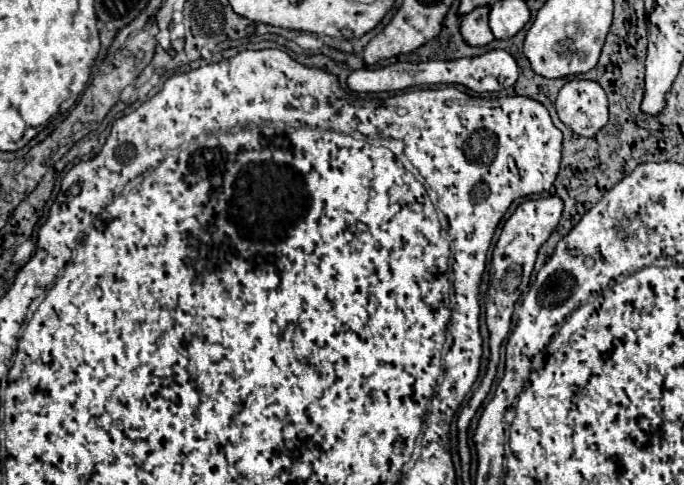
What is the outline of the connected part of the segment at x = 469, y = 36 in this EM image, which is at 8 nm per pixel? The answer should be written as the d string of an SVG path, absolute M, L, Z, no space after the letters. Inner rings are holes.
M478 7L478 9L470 11L466 17L462 17L460 33L468 45L484 47L494 39L494 35L490 33L490 29L486 25L488 11L490 11L490 7Z

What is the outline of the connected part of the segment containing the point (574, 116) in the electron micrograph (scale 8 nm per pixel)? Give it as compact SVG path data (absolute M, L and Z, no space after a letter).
M570 79L558 93L556 113L576 135L590 137L608 123L608 99L596 81Z

